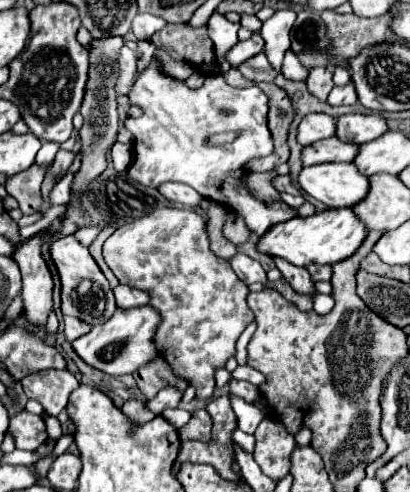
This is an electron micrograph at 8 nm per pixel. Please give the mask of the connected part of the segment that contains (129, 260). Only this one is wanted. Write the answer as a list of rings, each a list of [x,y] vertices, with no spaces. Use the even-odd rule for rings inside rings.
[[[160,208],[152,214],[136,218],[130,226],[120,226],[106,242],[104,242],[104,260],[114,276],[128,286],[138,286],[150,290],[150,306],[160,310],[162,322],[156,334],[156,346],[160,356],[174,368],[174,374],[184,376],[198,388],[198,398],[210,398],[216,386],[214,368],[224,366],[230,356],[236,354],[234,344],[238,334],[254,320],[252,310],[246,304],[248,286],[234,274],[232,266],[214,256],[208,244],[206,220],[192,210],[178,208]]]

